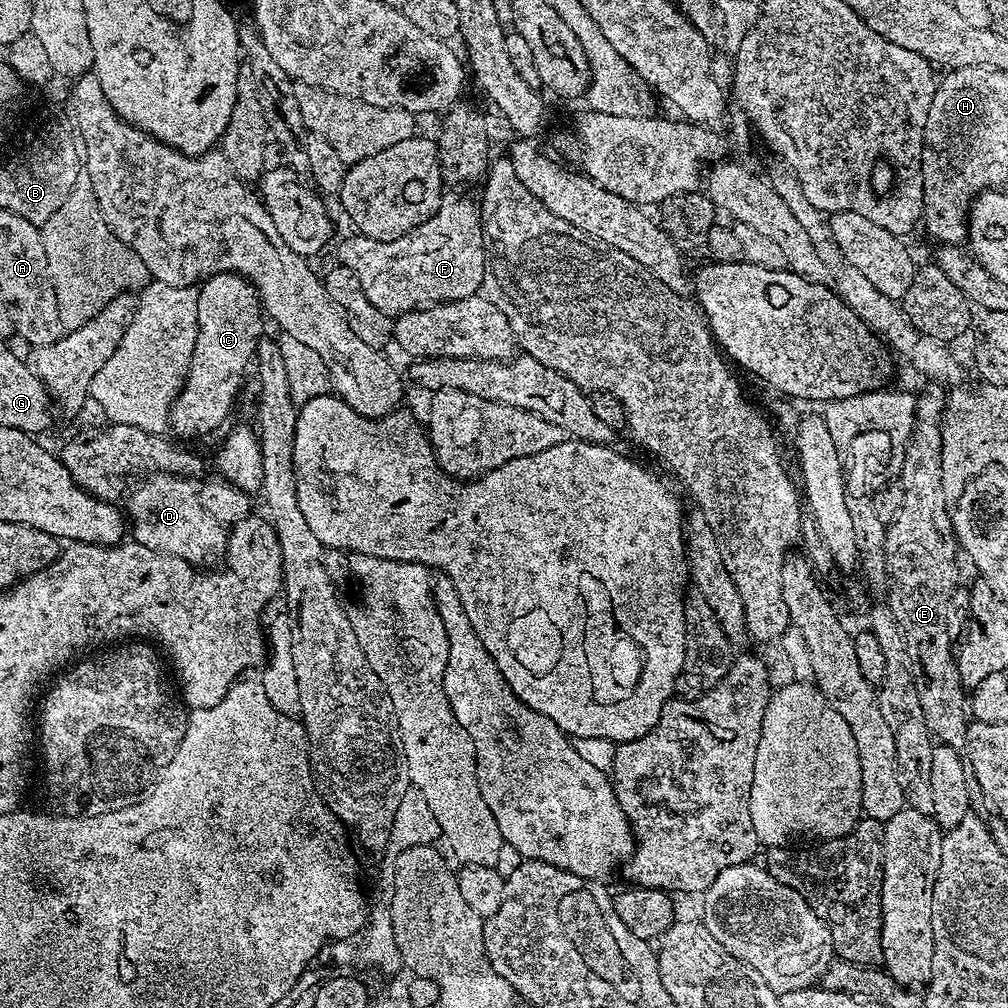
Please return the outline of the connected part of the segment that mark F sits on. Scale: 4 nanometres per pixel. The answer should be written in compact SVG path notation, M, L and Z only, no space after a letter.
M445 195L436 208L436 213L402 238L378 242L376 239L352 234L339 246L338 258L339 265L350 270L361 283L362 292L369 302L390 318L414 309L432 308L434 305L475 296L483 287L485 268L484 232L479 207L474 200L464 196Z

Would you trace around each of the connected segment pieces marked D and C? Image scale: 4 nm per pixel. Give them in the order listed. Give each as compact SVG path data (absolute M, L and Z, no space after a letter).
M167 474L150 476L131 489L127 500L126 520L135 543L166 556L182 558L193 566L212 566L221 559L226 543L225 525L206 514L197 485L191 479Z
M223 272L212 276L209 280L199 285L196 294L196 345L194 354L190 358L188 374L180 386L180 393L172 402L172 409L168 415L168 427L173 437L184 442L196 440L199 436L208 436L220 422L232 412L232 403L240 392L240 379L248 368L248 363L253 363L256 347L262 338L260 332L260 297L256 289L248 281L241 279L233 272Z

